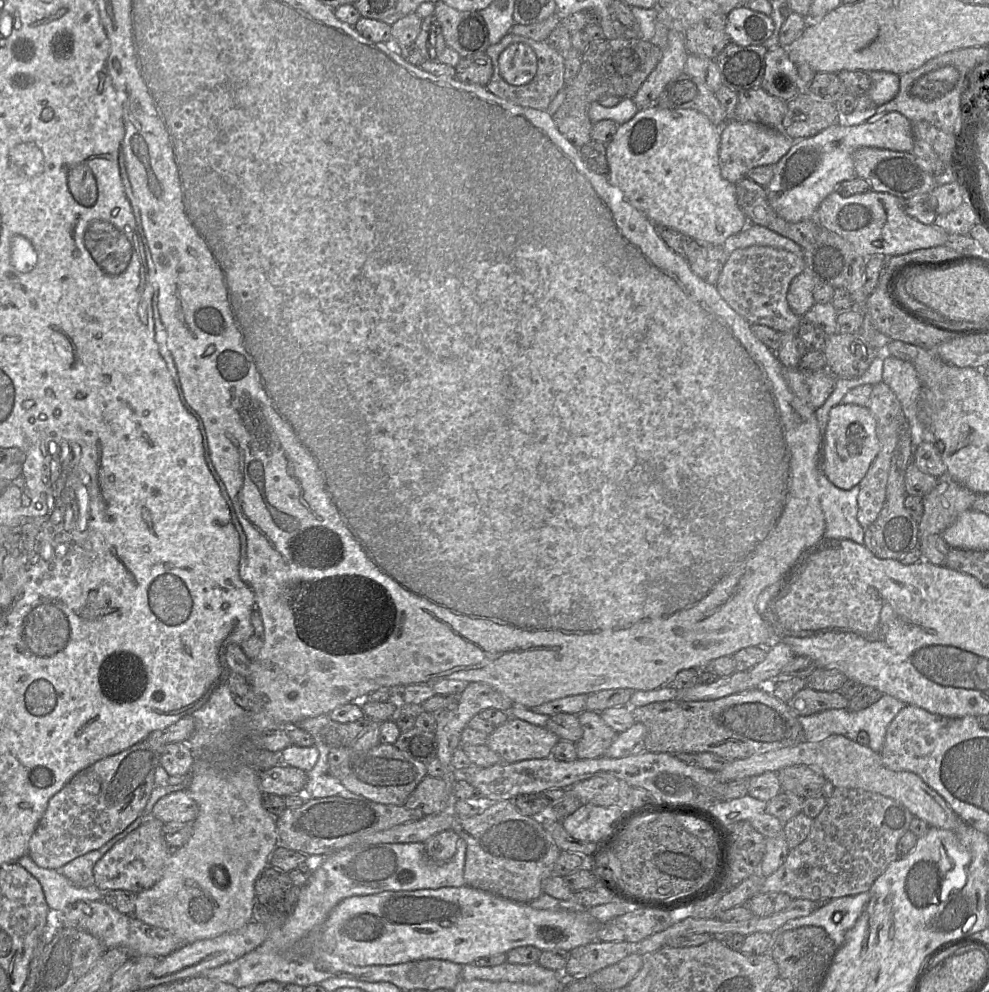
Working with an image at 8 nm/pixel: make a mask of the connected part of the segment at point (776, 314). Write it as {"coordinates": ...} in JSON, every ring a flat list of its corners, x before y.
{"coordinates":[[768,246,736,249,730,253,716,289,750,325,767,326,780,333,797,330,802,318,790,309,787,294,793,279,804,270,804,257,786,250]]}

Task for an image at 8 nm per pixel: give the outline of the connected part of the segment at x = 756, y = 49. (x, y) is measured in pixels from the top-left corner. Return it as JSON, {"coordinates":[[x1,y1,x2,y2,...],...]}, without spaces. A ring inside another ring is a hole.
{"coordinates":[[730,41,715,58,722,82,736,92,762,87,765,45,742,46]]}

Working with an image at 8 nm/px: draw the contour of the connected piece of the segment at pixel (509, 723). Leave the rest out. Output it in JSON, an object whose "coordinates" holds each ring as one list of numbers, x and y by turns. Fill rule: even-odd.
{"coordinates":[[510,717,488,735,486,746,501,757,501,763,515,763,550,757,559,740,545,727]]}

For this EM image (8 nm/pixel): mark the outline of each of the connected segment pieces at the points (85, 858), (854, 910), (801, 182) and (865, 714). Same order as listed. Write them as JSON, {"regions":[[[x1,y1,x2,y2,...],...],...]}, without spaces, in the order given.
{"regions":[[[125,829,121,833,111,838,100,848,92,850,71,860,57,870,78,886,88,887,95,885,95,878,93,872,95,864,109,849,111,849,124,837,126,837,126,834,127,830]],[[868,892,830,899,810,914,787,921,778,932,805,925,820,926,839,948,844,942,847,931,854,926,868,901]],[[890,112,874,122,851,123,841,120,815,136,795,140,789,152,774,165,774,177,768,187,768,200,775,212,791,223,815,218,821,202,836,186,856,178,853,153,860,147,911,152,914,147,913,124,904,115]],[[884,694,877,702,863,710,853,712,847,708,830,709,808,716,798,716,798,720,802,726,806,741,819,742,831,735,842,735,856,741,859,732,864,731,869,735,868,747,874,752,880,753,889,724,905,706,904,702]]]}

